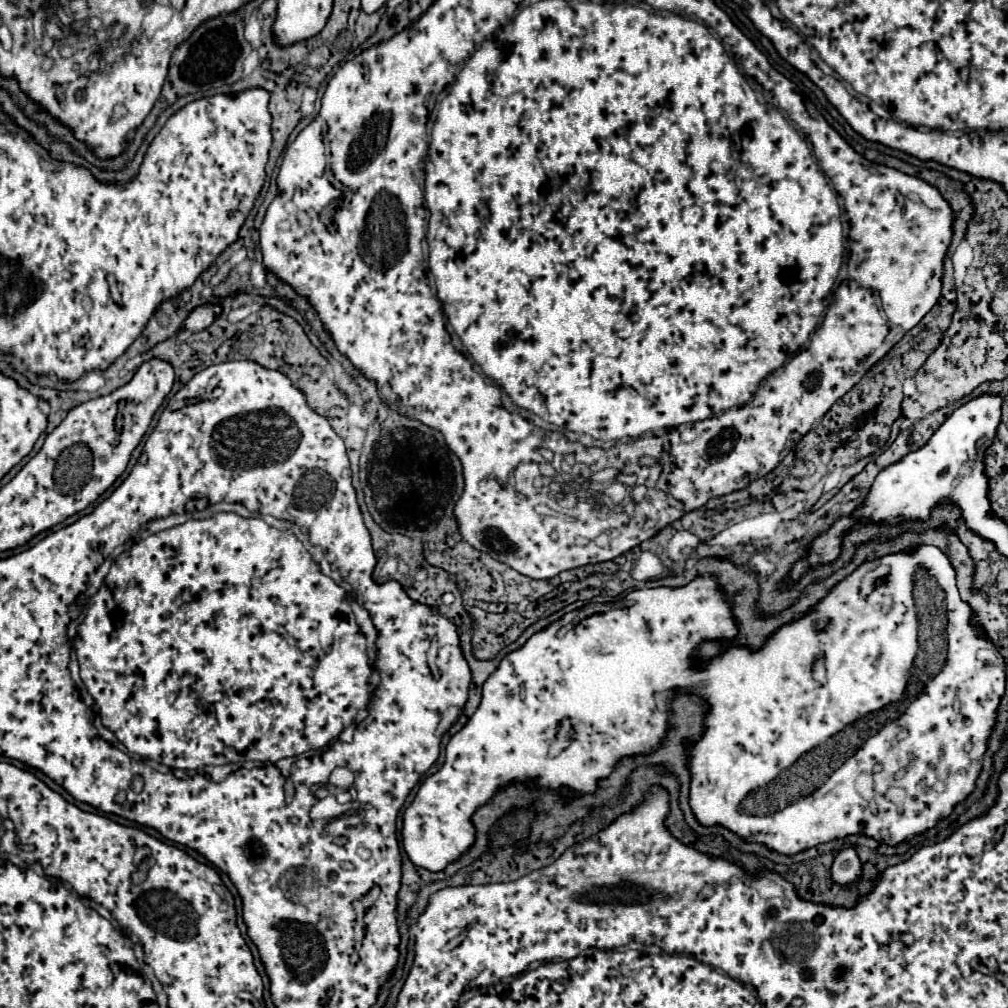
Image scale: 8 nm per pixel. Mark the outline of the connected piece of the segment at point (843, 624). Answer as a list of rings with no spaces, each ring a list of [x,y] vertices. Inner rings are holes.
[[[917,545],[911,551],[903,551],[903,553],[891,553],[891,555],[883,555],[871,561],[861,563],[851,575],[847,575],[843,581],[839,581],[829,595],[825,595],[811,611],[807,611],[803,617],[797,617],[785,625],[781,625],[759,649],[751,649],[747,645],[729,645],[725,647],[719,655],[711,657],[711,659],[699,659],[693,655],[693,651],[703,643],[703,641],[735,641],[739,637],[739,621],[733,615],[733,607],[731,607],[731,599],[725,593],[725,589],[721,589],[717,585],[717,577],[709,575],[709,577],[695,577],[691,583],[683,585],[683,587],[655,587],[655,589],[639,589],[639,599],[635,601],[633,609],[627,607],[623,611],[619,609],[611,609],[609,613],[595,613],[589,615],[585,619],[581,619],[579,623],[573,625],[573,617],[575,611],[565,613],[559,621],[549,623],[545,629],[537,631],[535,635],[529,637],[529,641],[507,653],[503,657],[503,661],[499,663],[499,667],[489,675],[489,679],[483,685],[483,695],[481,695],[481,703],[477,707],[477,711],[473,713],[473,717],[467,721],[467,725],[455,733],[447,747],[445,747],[445,763],[443,767],[433,775],[427,777],[423,781],[423,785],[419,787],[413,803],[405,809],[403,813],[403,847],[405,853],[409,855],[411,863],[417,867],[423,867],[431,873],[439,873],[443,871],[449,863],[457,861],[463,853],[467,853],[467,849],[475,843],[475,825],[471,821],[475,809],[479,809],[481,805],[489,803],[495,793],[501,793],[507,785],[511,783],[519,783],[519,777],[533,777],[537,783],[545,783],[551,791],[559,791],[563,785],[571,791],[571,795],[563,797],[563,801],[573,801],[577,797],[595,793],[599,787],[599,779],[607,779],[611,775],[613,769],[617,769],[617,765],[623,761],[623,757],[637,757],[637,755],[651,755],[653,751],[657,751],[669,731],[669,713],[661,711],[655,703],[655,693],[661,691],[681,691],[681,693],[693,693],[697,697],[701,697],[707,705],[707,713],[703,717],[703,737],[699,741],[683,741],[685,749],[687,749],[687,769],[691,775],[691,785],[689,785],[689,805],[693,809],[695,819],[703,825],[703,827],[715,827],[721,825],[733,833],[737,833],[741,839],[745,841],[753,841],[753,843],[763,843],[767,849],[777,851],[781,855],[797,855],[805,849],[811,849],[819,843],[829,843],[835,839],[843,839],[847,835],[867,835],[873,839],[879,839],[879,831],[885,829],[889,833],[889,845],[899,845],[905,843],[909,839],[913,839],[915,835],[925,833],[927,829],[935,827],[941,819],[945,819],[947,815],[953,813],[955,805],[963,803],[969,795],[971,789],[975,789],[975,781],[977,775],[981,771],[981,761],[983,761],[983,753],[987,751],[987,739],[991,737],[991,727],[995,727],[995,711],[999,711],[999,699],[1003,697],[1005,691],[1005,671],[1007,671],[1007,663],[1005,659],[997,653],[995,659],[979,659],[979,651],[985,651],[985,643],[989,643],[989,639],[981,637],[975,629],[973,617],[975,611],[971,609],[971,605],[967,601],[963,601],[959,597],[959,589],[957,589],[957,579],[955,579],[955,569],[949,561],[949,555],[943,553],[939,547],[935,545]],[[869,565],[887,565],[887,575],[877,579],[871,593],[865,595],[861,589],[861,581],[865,577],[865,571]],[[819,619],[827,619],[827,625],[819,631],[815,631],[815,621]],[[823,657],[825,659],[825,671],[827,671],[827,683],[825,685],[813,685],[813,677],[811,677],[811,667],[813,661]],[[567,717],[571,719],[571,745],[567,749],[563,749],[557,755],[557,769],[549,769],[547,765],[547,751],[551,741],[555,739],[555,733],[559,729],[559,721]],[[907,733],[905,739],[893,743],[897,739],[897,735]],[[911,755],[921,755],[919,761],[915,765],[921,767],[921,777],[917,785],[911,785],[911,791],[907,793],[907,799],[903,801],[903,811],[899,811],[899,817],[895,815],[895,811],[883,811],[883,813],[873,813],[871,809],[867,811],[869,803],[865,799],[861,799],[861,795],[855,791],[855,779],[861,773],[873,773],[875,761],[883,763],[881,771],[899,771],[899,767],[907,767],[907,759],[911,759]]]

